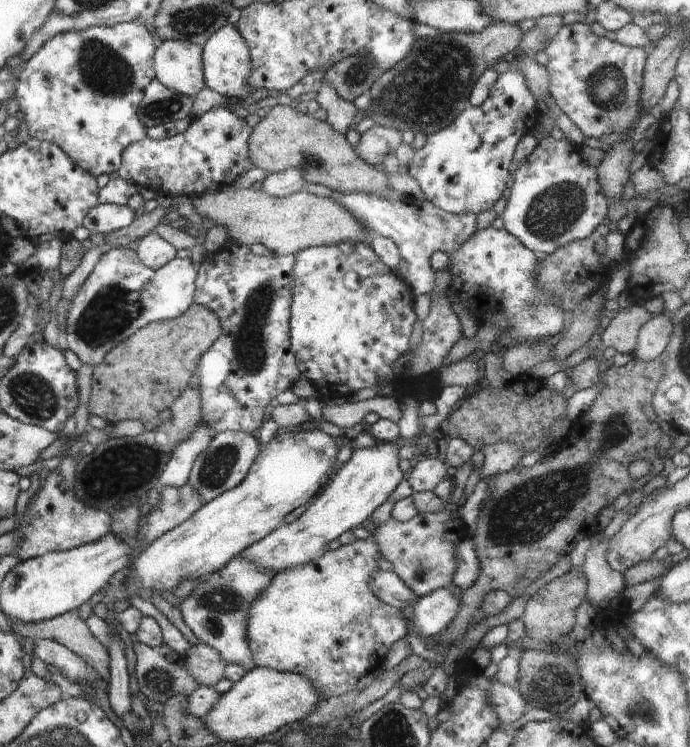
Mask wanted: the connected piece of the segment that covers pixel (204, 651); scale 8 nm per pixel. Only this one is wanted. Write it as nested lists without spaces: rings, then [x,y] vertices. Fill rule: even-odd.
[[[200,643],[186,653],[187,670],[199,685],[212,687],[225,678],[227,663],[214,648]]]

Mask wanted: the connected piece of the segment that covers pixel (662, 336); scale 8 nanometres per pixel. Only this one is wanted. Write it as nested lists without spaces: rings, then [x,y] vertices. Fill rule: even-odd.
[[[667,313],[652,316],[638,332],[633,358],[640,361],[656,361],[665,352],[671,334],[671,320]]]

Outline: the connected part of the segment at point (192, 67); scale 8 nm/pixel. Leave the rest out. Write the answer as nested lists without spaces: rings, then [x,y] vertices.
[[[163,41],[153,57],[155,78],[169,90],[195,99],[205,88],[203,48],[187,41]]]

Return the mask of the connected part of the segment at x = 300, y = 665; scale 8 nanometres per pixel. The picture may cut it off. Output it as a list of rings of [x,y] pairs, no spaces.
[[[374,531],[370,532],[371,535],[367,539],[357,539],[350,545],[342,545],[338,550],[330,550],[316,561],[307,563],[303,566],[296,566],[290,569],[286,569],[285,572],[274,574],[268,587],[262,591],[257,599],[255,599],[248,610],[247,624],[246,624],[246,637],[253,657],[253,664],[255,667],[265,667],[278,671],[293,671],[299,673],[305,678],[308,678],[313,686],[317,688],[317,692],[320,691],[323,698],[338,697],[346,693],[350,693],[355,690],[357,682],[364,677],[367,673],[374,672],[376,668],[376,660],[378,660],[378,654],[380,654],[380,663],[384,663],[390,648],[399,639],[405,638],[411,631],[409,622],[403,616],[401,610],[397,610],[384,602],[381,602],[372,593],[371,577],[378,571],[377,560],[382,558],[378,551],[375,537],[373,536]]]

